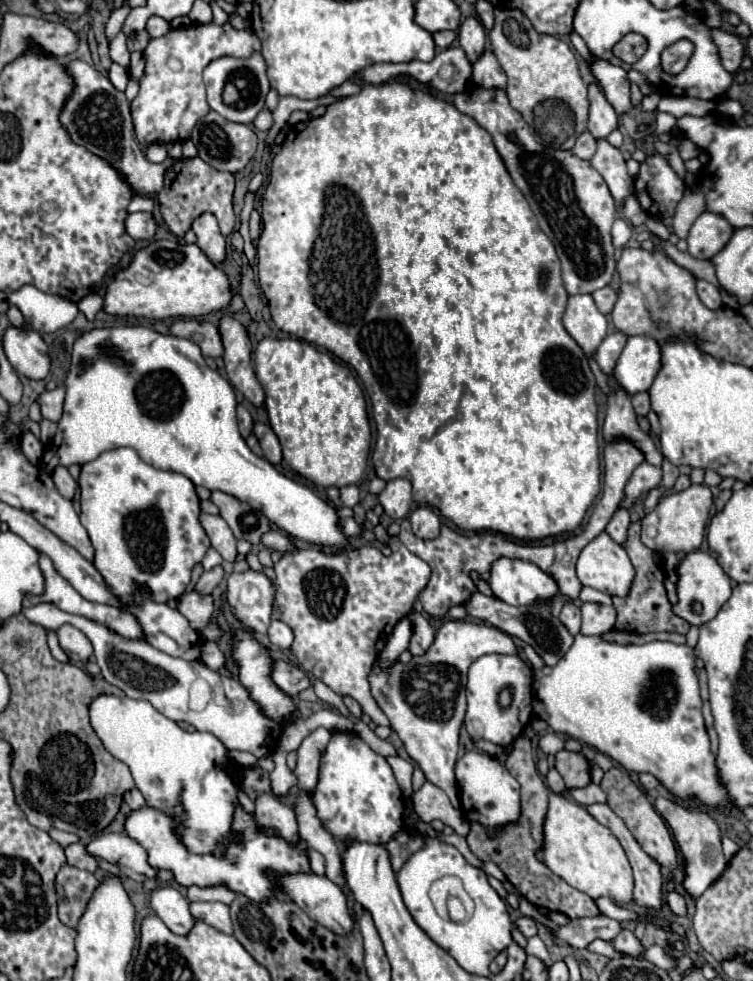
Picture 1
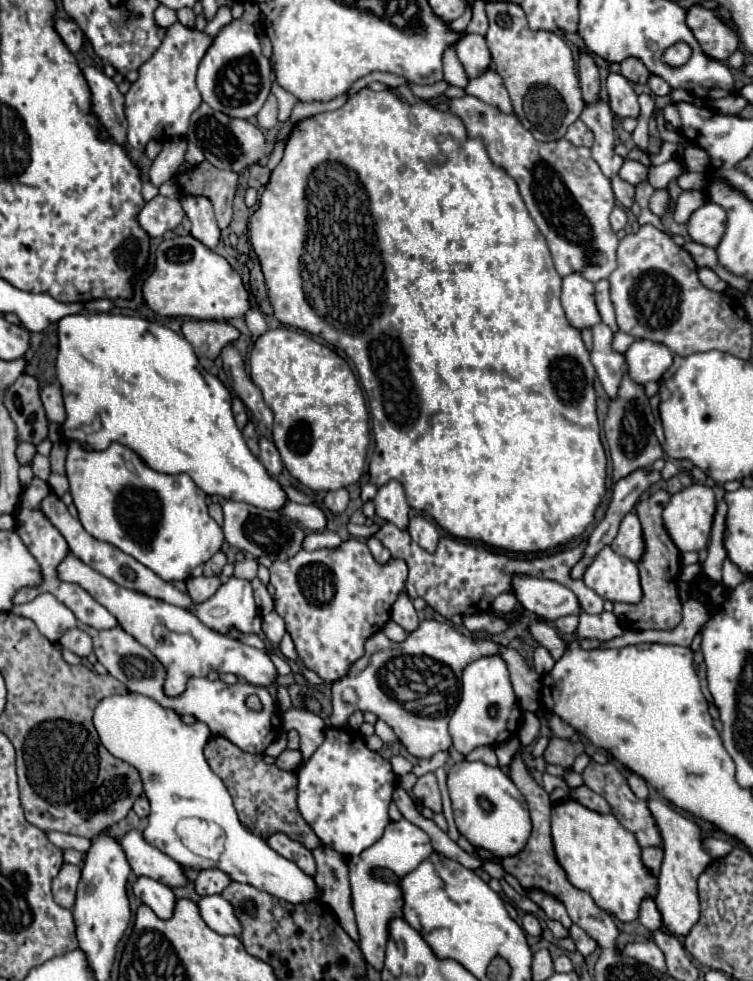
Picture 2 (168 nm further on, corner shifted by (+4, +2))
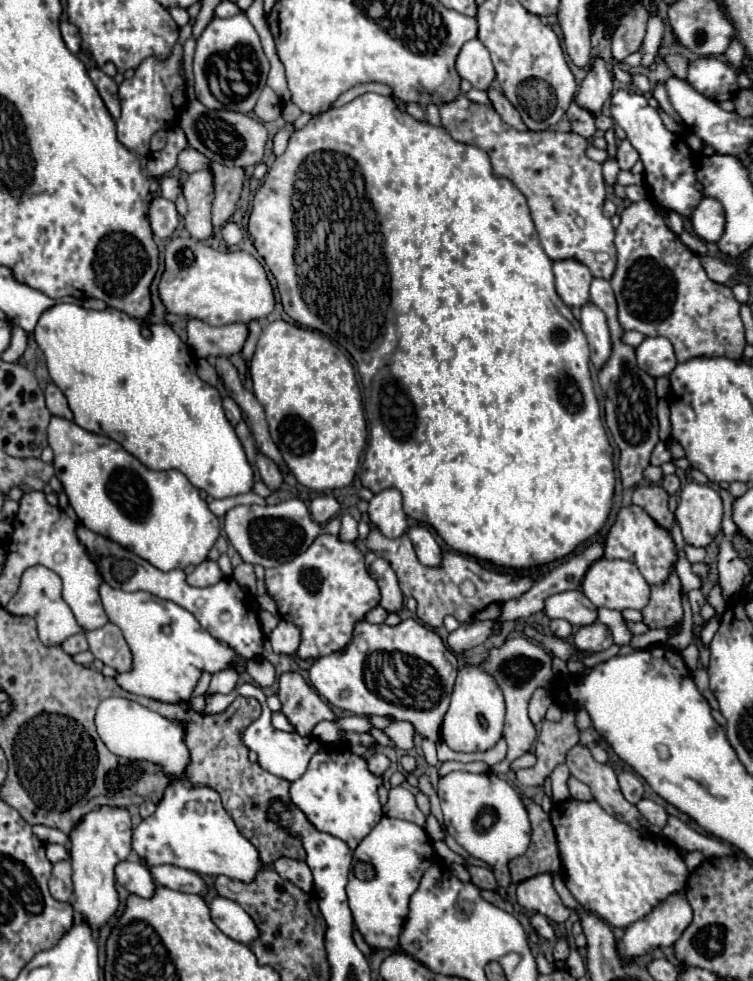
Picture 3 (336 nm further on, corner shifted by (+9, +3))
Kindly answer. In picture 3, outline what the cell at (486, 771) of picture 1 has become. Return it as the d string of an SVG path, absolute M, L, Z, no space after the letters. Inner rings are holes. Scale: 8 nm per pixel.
M450 772L438 780L438 796L442 802L446 830L474 858L494 866L498 886L510 886L508 862L526 852L530 844L528 812L516 790L494 772ZM452 824L452 828L450 828Z

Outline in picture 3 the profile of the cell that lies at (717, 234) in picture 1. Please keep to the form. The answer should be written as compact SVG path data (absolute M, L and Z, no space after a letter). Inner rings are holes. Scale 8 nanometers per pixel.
M704 198L692 212L692 230L704 242L718 242L724 232L724 210L716 198Z

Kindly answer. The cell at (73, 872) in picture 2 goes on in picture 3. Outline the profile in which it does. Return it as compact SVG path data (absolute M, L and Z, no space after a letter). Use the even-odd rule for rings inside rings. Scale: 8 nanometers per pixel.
M56 862L50 876L50 894L60 902L72 900L72 864L70 862Z

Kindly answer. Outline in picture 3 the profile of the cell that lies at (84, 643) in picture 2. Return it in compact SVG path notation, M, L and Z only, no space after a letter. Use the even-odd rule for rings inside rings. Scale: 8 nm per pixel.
M74 634L74 636L70 636L68 640L62 642L62 648L64 648L64 652L68 652L68 654L84 652L84 650L88 650L86 636L84 636L84 634Z

